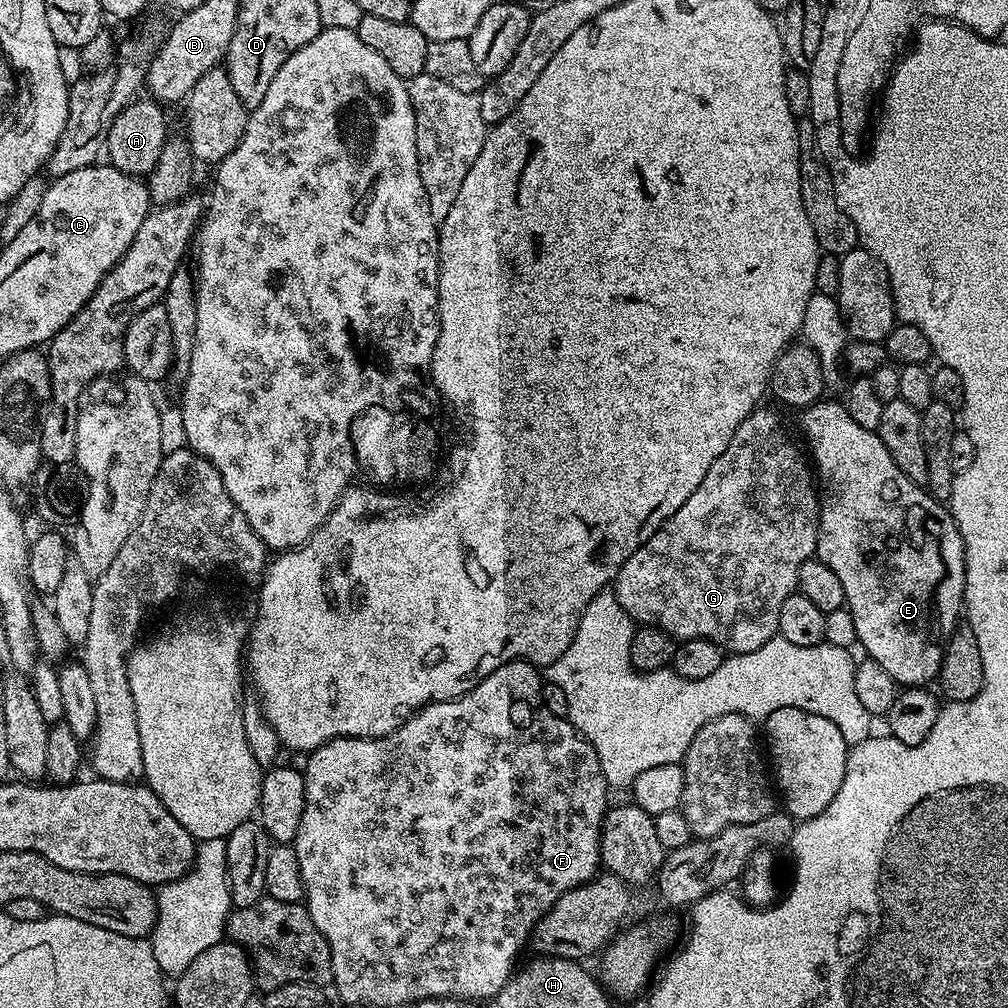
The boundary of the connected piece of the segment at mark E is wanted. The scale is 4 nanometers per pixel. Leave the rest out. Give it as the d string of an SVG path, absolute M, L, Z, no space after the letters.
M821 398L799 413L800 428L804 431L805 438L808 439L806 448L810 453L811 463L814 465L814 476L818 481L820 498L820 521L816 531L815 559L826 562L826 566L830 566L830 570L834 570L834 574L838 574L838 579L842 581L842 590L846 590L844 602L848 613L854 618L854 630L859 647L861 649L864 647L868 651L865 652L867 659L878 662L878 666L882 666L882 670L886 670L886 674L890 674L890 678L894 678L897 685L931 685L931 680L933 683L940 675L940 663L944 657L944 649L939 643L936 645L927 636L927 632L945 631L944 633L947 633L957 627L956 615L961 615L964 603L964 539L958 526L952 520L951 511L941 501L934 499L931 492L914 483L910 478L906 478L906 474L898 470L894 458L890 458L890 450L886 450L882 442L879 431L871 432L863 426L858 426L858 422L854 422L854 418L846 414L844 405L839 399L828 399Z

